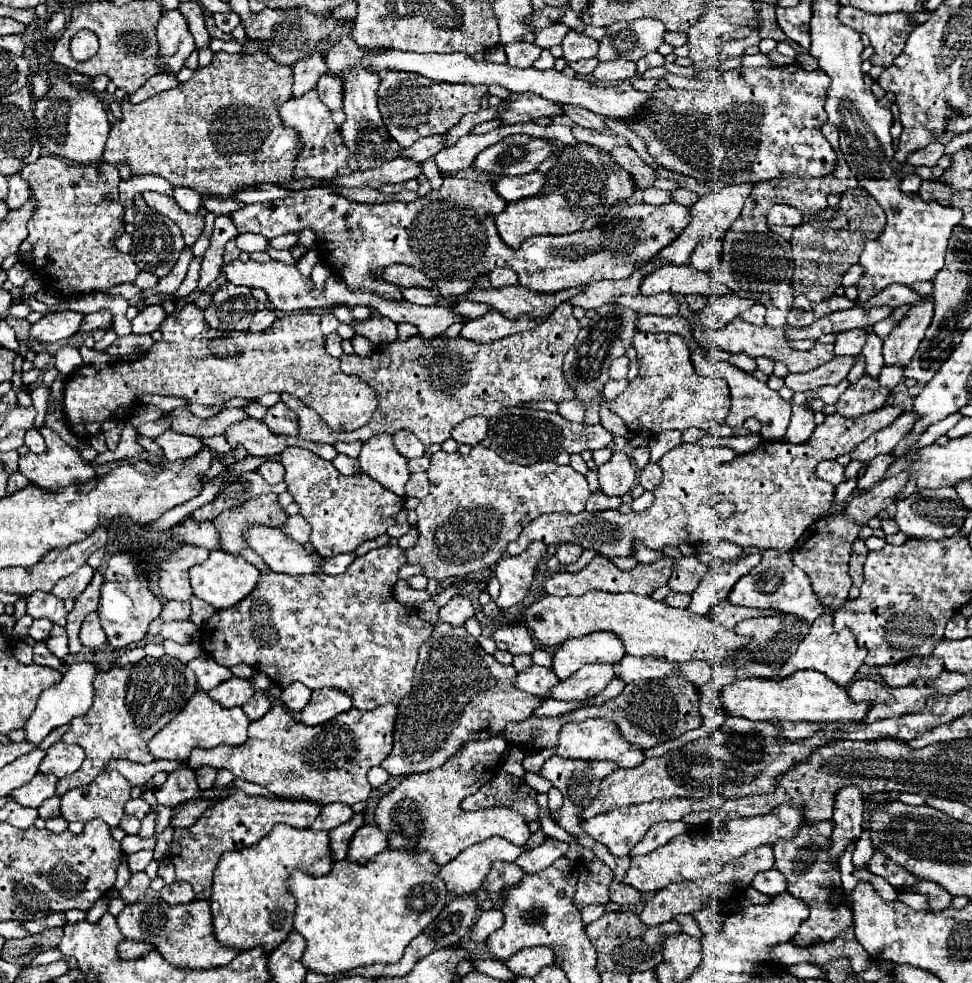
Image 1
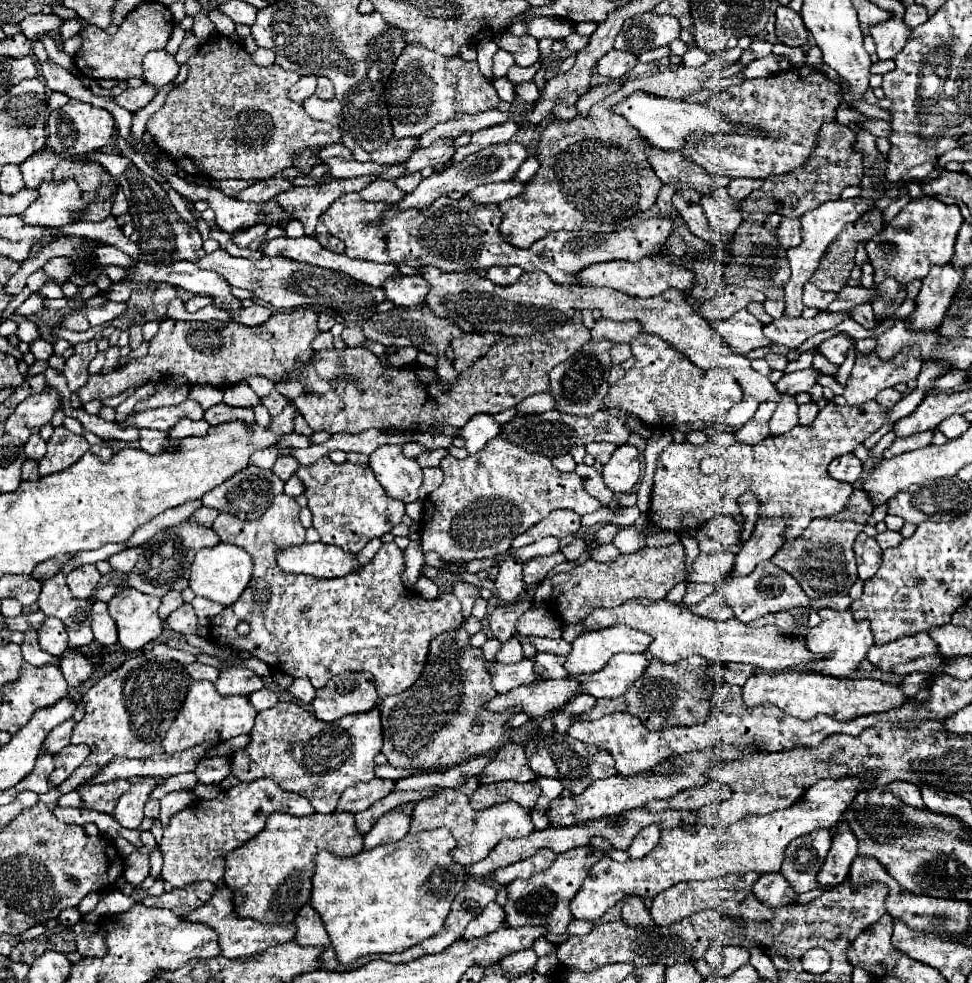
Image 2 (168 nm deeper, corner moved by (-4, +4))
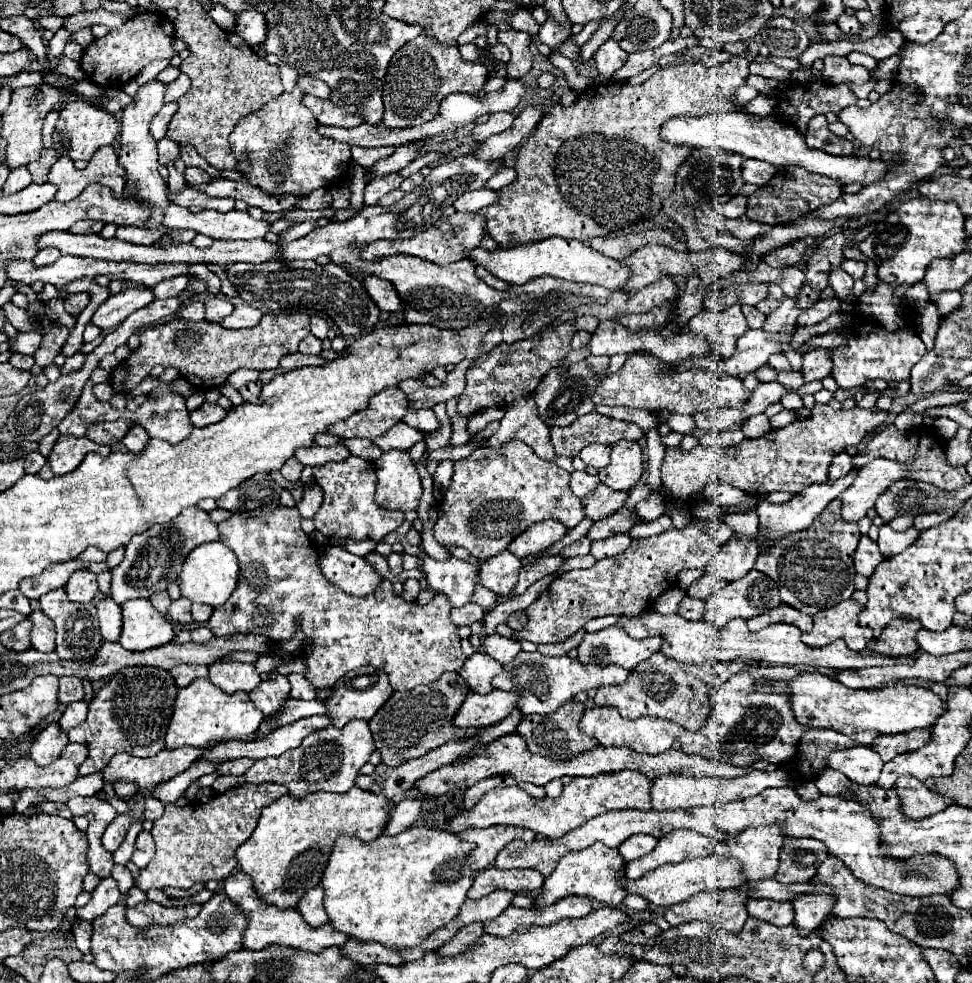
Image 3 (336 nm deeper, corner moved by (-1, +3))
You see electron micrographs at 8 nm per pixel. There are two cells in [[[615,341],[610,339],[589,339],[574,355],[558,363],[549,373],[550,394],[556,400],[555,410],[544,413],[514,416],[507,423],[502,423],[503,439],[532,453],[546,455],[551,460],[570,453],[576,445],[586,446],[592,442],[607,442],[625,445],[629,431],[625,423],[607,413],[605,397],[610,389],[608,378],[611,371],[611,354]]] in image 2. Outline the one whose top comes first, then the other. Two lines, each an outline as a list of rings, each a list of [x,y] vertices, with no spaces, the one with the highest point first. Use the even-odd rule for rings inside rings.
[[[589,339],[583,347],[578,348],[574,355],[558,363],[549,373],[550,394],[556,400],[555,410],[588,417],[596,411],[601,411],[604,406],[605,397],[610,389],[608,378],[611,371],[611,354],[615,341],[610,339]]]
[[[606,408],[596,411],[588,417],[570,415],[559,410],[550,410],[537,414],[517,414],[507,423],[502,423],[499,436],[522,447],[523,450],[540,453],[553,460],[553,458],[560,455],[570,453],[576,445],[586,446],[586,444],[592,442],[614,443],[618,446],[625,445],[629,439],[629,431],[626,430],[625,423],[608,414]]]

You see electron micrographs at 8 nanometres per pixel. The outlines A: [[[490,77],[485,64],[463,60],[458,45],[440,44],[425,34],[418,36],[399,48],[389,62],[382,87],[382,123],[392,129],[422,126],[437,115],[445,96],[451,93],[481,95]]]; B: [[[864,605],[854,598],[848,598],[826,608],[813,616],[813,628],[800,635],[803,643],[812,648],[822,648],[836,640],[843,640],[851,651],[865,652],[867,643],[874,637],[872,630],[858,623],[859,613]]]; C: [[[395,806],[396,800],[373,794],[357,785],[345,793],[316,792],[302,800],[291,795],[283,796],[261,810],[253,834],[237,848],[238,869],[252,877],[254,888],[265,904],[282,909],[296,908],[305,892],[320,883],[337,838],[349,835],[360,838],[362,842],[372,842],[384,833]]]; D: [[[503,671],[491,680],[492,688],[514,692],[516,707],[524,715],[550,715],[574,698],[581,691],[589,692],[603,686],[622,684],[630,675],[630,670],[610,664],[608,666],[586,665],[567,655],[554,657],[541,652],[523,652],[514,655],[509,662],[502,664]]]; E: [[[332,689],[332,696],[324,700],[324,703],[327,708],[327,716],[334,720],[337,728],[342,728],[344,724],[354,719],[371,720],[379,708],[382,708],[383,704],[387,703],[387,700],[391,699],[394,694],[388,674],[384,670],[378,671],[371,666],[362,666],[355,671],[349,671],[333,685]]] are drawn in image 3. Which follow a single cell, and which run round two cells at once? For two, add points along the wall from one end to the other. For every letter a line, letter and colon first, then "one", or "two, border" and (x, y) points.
A: one
B: one
C: one
D: one
E: one

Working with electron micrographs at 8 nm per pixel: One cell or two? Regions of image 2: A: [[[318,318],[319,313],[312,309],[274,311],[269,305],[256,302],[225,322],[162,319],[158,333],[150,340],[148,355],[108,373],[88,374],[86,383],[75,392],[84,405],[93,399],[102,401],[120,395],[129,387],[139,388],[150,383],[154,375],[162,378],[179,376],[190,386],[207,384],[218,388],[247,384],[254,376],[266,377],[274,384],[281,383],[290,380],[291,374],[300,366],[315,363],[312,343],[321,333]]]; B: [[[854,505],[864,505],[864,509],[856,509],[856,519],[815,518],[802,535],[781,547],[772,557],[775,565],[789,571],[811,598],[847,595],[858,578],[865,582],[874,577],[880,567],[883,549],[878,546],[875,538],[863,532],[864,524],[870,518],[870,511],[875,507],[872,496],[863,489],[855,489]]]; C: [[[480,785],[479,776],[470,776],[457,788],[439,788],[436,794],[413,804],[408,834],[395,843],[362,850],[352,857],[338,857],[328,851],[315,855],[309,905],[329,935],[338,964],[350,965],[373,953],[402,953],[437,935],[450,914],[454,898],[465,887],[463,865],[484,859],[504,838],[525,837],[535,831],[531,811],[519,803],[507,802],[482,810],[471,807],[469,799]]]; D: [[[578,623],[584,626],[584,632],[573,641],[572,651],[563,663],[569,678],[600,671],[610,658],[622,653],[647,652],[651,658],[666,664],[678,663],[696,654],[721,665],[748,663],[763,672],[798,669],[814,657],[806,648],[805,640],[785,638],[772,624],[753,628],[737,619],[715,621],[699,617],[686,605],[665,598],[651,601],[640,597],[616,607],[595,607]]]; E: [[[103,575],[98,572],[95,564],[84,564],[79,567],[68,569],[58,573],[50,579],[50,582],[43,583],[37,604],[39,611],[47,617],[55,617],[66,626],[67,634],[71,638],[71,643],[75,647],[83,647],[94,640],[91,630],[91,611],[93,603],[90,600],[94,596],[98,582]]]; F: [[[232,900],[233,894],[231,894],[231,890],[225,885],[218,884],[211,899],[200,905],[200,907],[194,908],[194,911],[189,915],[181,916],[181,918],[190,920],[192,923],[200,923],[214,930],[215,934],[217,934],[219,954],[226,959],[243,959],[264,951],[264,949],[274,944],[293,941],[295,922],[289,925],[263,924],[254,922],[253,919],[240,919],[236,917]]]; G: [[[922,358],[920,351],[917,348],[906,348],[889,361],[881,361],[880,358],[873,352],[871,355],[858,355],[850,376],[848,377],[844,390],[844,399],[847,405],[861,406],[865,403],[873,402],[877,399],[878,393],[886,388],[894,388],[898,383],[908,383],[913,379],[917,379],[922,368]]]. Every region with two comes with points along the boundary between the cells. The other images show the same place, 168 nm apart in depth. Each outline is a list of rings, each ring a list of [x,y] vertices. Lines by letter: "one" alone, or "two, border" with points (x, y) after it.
A: two, border (274, 311), (264, 322), (254, 326), (231, 319)
B: two, border (862, 532), (855, 537), (852, 546), (856, 573), (859, 577)
C: two, border (408, 834), (445, 827), (456, 842), (449, 851), (449, 854), (456, 863), (462, 866)
D: two, border (584, 631), (614, 624), (630, 626), (649, 636), (647, 651)
E: two, border (66, 571), (64, 580), (70, 593), (77, 598), (88, 600)
F: one
G: one

